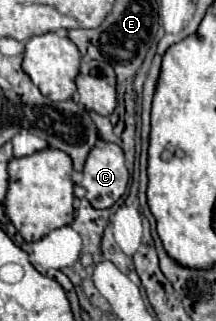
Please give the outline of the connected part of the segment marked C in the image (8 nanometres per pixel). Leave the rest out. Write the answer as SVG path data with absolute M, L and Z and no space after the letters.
M107 141L95 145L83 169L81 187L87 191L85 199L95 209L109 209L125 193L127 181L129 171L125 167L123 149Z

